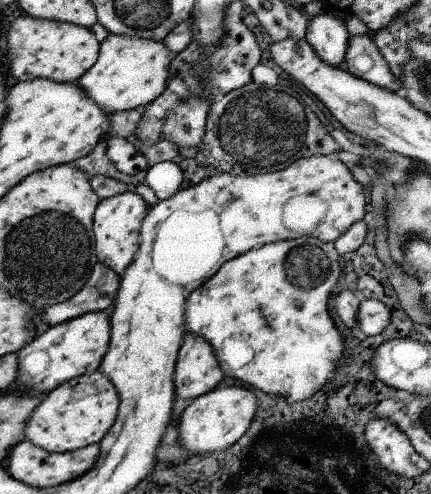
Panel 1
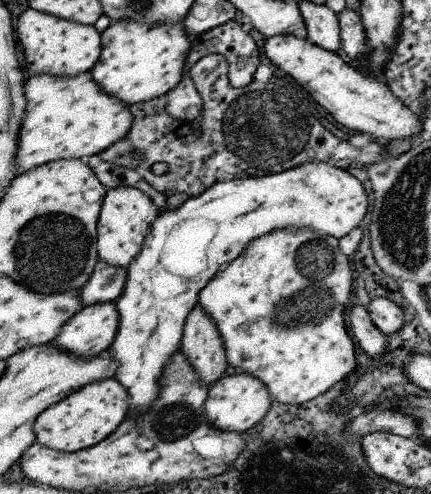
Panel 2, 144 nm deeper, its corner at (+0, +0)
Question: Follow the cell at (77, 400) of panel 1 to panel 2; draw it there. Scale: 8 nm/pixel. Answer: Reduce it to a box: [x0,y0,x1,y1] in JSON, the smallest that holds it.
[35,380,131,454]

